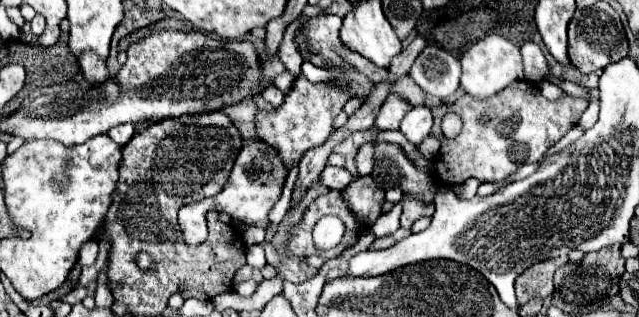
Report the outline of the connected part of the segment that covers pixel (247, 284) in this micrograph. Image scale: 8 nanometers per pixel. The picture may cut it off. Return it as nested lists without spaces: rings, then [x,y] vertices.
[[[247,279],[247,281],[241,281],[241,283],[237,283],[235,285],[235,293],[237,295],[241,295],[241,297],[251,297],[255,291],[257,291],[257,281],[253,281],[253,279]]]

